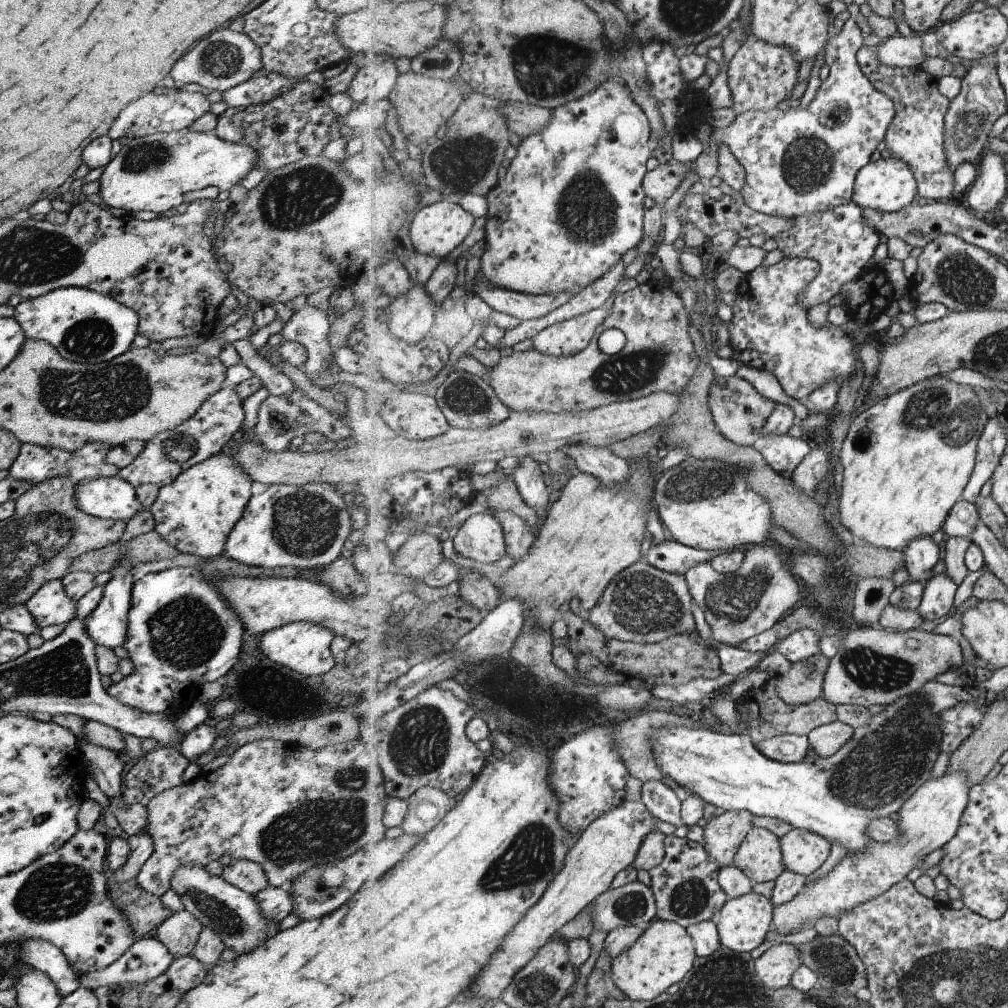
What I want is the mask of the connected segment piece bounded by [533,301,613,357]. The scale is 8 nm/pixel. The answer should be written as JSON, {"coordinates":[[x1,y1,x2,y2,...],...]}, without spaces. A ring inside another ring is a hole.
{"coordinates":[[611,301,585,316,559,322,535,336,534,350,553,357,574,356,594,340,597,328,611,314]]}

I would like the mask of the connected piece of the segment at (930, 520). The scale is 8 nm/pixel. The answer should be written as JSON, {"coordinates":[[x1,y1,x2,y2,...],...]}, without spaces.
{"coordinates":[[945,375,885,397,856,416,841,450,844,477,839,501,841,523,853,536,856,546,904,551,915,538,943,531,974,472,979,438,989,422,975,387,955,384]]}

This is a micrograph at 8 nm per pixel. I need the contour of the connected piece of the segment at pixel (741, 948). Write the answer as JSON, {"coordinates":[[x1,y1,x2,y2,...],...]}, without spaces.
{"coordinates":[[754,891,740,898,728,900,719,914,717,926,722,946,737,954,749,954,751,950,755,950,757,946,763,944,763,940,767,938,767,932,772,929,774,904,767,896,761,896]]}

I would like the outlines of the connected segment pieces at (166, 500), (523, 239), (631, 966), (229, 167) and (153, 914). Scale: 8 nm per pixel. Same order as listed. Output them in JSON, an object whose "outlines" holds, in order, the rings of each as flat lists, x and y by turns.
{"outlines":[[[222,452,185,468,173,482,159,488,149,512,157,532,179,553,203,559,222,556,223,544,250,498,251,480,230,454]],[[612,65,611,76,607,82,599,86,599,90,591,92,589,96,583,96,581,100,575,100,567,106,559,107,554,110,553,118,547,128,539,134,522,138,517,148,516,157,511,161,510,167,505,178,498,182,498,187,487,194,489,202,489,214,486,218,486,228,484,230,485,250,481,257,478,273,469,275,470,277,483,276,487,282,493,282,497,286,503,286,507,290,523,292,526,294,549,294,549,292,571,292,575,297,597,280,602,280,615,264,622,262,625,252,631,249,637,249,646,236,644,230,644,217,646,216,646,193,643,182,647,175,647,162,649,158,654,157,654,135,652,133,652,124,650,118,643,111,643,108,631,98,631,92,628,91,626,84,621,84,617,78,619,68]],[[657,921,637,940,635,946,612,963,615,984,628,999,653,1001,673,986,681,984,695,963,696,947,691,934,681,924]],[[187,128,127,139,120,143,117,151,99,176,99,192,95,200,105,207,120,210,123,215,144,210,158,216,173,213,186,192,207,186,227,191,239,184,257,161,256,150,242,141,219,140,215,134,193,132]],[[133,878,121,884,106,884,106,887,113,906,125,916,129,928,133,930,133,938,141,938,159,926,167,916,174,914,161,904,159,897,143,892]]]}

